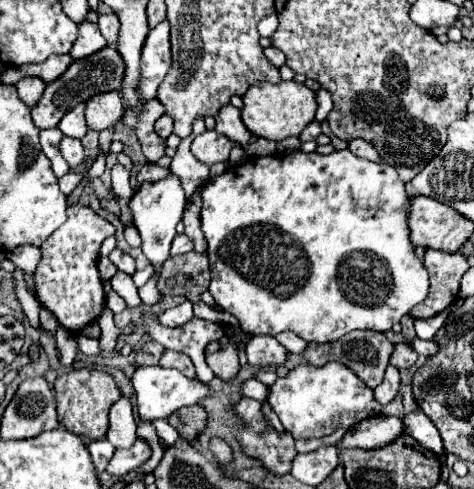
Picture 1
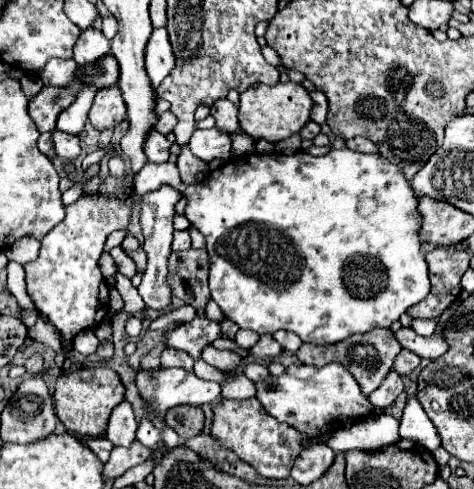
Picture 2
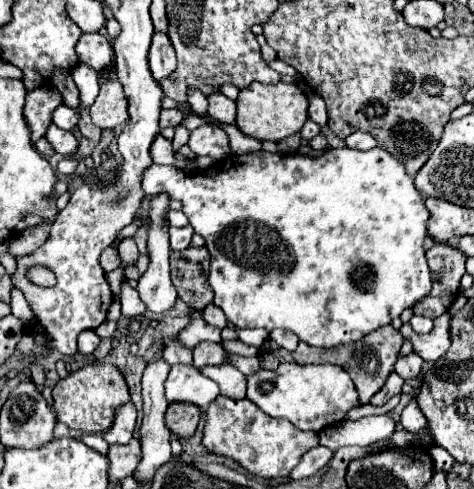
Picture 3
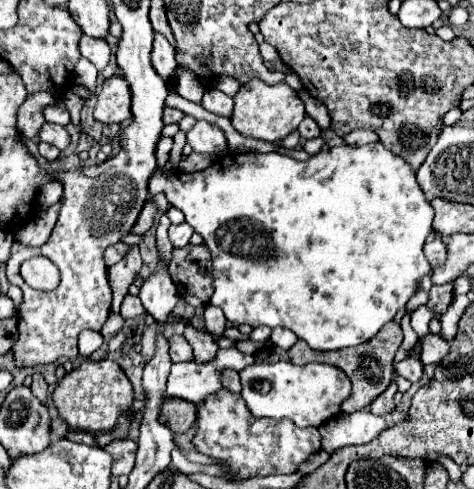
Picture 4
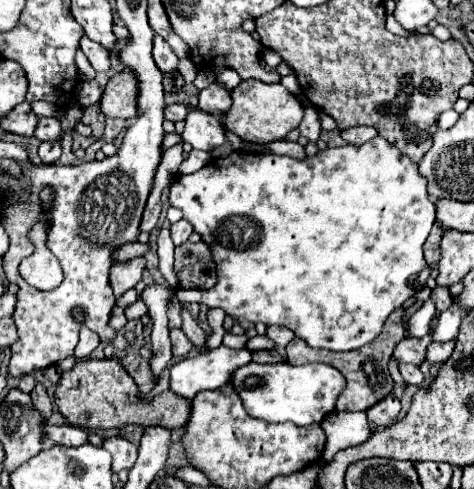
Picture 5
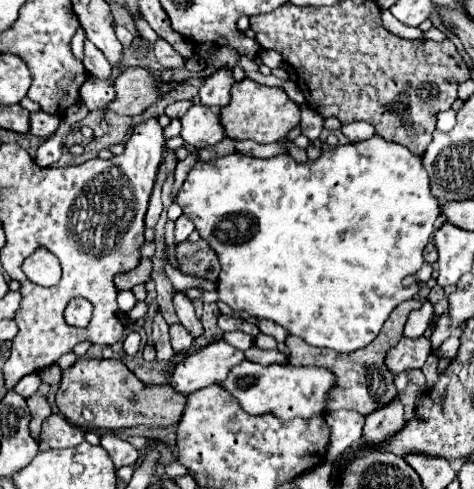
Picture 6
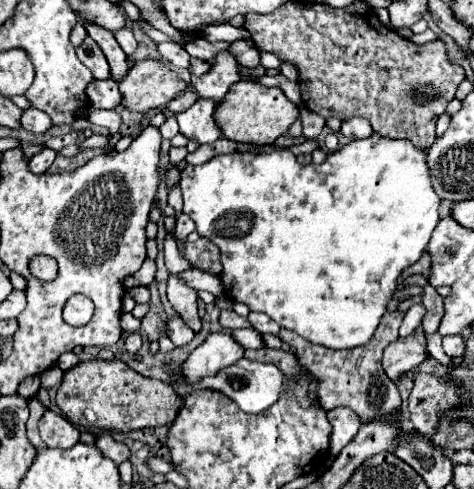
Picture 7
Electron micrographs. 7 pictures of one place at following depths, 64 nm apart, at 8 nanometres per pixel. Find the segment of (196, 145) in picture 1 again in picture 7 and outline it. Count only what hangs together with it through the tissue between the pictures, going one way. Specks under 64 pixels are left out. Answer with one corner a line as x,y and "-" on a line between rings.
196,100
194,106
190,106
186,112
176,114
174,118
180,124
180,134
184,134
188,140
196,144
212,144
216,142
222,132
214,120
216,106
210,100

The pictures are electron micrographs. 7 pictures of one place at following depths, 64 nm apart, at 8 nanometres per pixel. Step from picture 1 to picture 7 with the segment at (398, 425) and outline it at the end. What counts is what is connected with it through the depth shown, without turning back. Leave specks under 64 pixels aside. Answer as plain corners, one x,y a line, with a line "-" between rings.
334,408
328,412
328,422
332,424
332,436
330,436
330,456
336,458
346,444
354,440
354,436
360,430
360,416
350,408

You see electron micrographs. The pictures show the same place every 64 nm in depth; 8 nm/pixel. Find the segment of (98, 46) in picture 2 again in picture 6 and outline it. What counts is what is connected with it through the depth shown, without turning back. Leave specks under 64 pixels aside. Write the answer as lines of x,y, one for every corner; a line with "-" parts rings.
90,40
84,42
84,66
96,78
108,78
112,72
112,66
106,56

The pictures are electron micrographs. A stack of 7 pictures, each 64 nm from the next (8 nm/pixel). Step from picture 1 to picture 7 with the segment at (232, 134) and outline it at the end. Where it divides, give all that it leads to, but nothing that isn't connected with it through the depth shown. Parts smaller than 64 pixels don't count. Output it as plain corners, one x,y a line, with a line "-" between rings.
222,50
214,60
212,70
200,78
194,78
192,84
200,98
212,98
216,104
220,104
228,94
228,88
238,80
240,80
238,62
232,58
228,50

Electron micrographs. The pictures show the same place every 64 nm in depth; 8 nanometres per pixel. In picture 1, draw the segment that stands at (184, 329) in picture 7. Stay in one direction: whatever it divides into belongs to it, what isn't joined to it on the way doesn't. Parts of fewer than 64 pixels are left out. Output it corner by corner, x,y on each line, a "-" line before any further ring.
164,350
162,358
160,358
160,366
162,366
162,368
176,368
176,370
180,370
184,376
196,378
192,360
188,360
188,356
184,356
184,354
180,354
180,352

